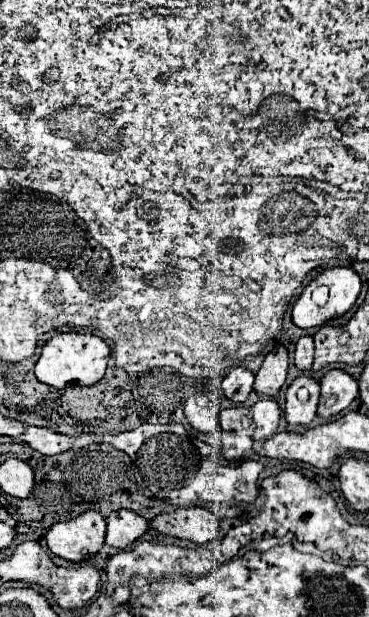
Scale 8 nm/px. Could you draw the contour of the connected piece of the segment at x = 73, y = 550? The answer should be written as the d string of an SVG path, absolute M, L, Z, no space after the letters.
M86 510L80 516L56 522L46 532L48 548L66 560L80 562L96 554L104 544L106 520L96 510Z

